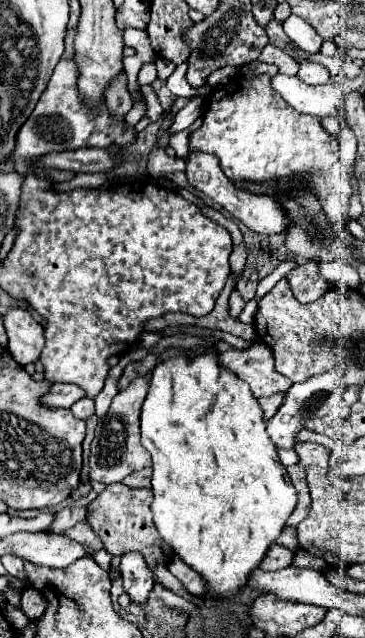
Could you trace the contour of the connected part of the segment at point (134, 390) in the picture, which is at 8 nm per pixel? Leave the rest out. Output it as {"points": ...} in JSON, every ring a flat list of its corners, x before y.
{"points":[[151,371,147,375,141,375,139,379,133,379,129,387,119,391,119,395,113,399,109,413,103,419,99,419,95,429,95,439,91,441,91,457,89,457,89,467,91,467,89,475,93,481,111,485,121,481,129,473,151,465,151,455,147,455,145,447,141,447,139,441,139,415,141,415,141,405,149,391,149,381,151,381]]}

